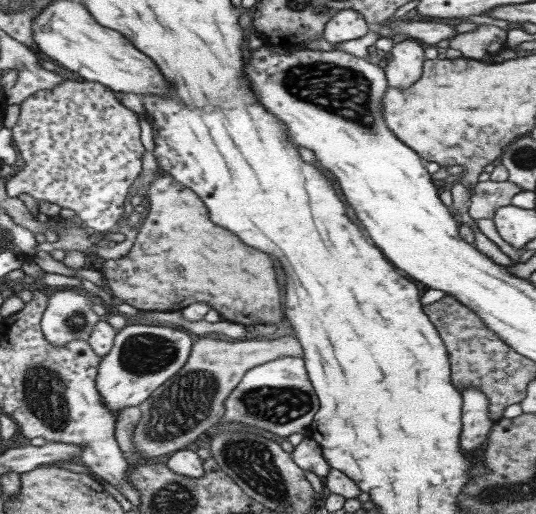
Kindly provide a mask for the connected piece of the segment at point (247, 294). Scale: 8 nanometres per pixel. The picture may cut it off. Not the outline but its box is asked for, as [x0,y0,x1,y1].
[97,173,283,326]

